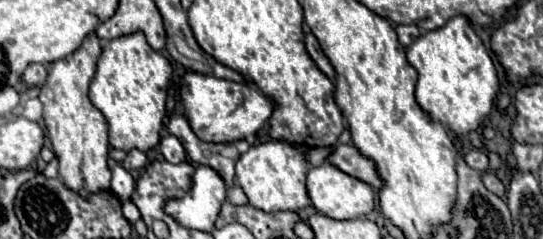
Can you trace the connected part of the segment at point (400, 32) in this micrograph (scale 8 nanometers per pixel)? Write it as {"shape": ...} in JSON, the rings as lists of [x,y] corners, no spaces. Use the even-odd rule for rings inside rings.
{"shape":[[[395,24],[393,26],[395,28],[395,32],[397,32],[397,36],[399,36],[399,42],[403,44],[403,46],[409,46],[421,32],[419,32],[419,28],[417,26],[413,26],[413,24],[409,24],[409,26],[401,26],[401,24]]]}

